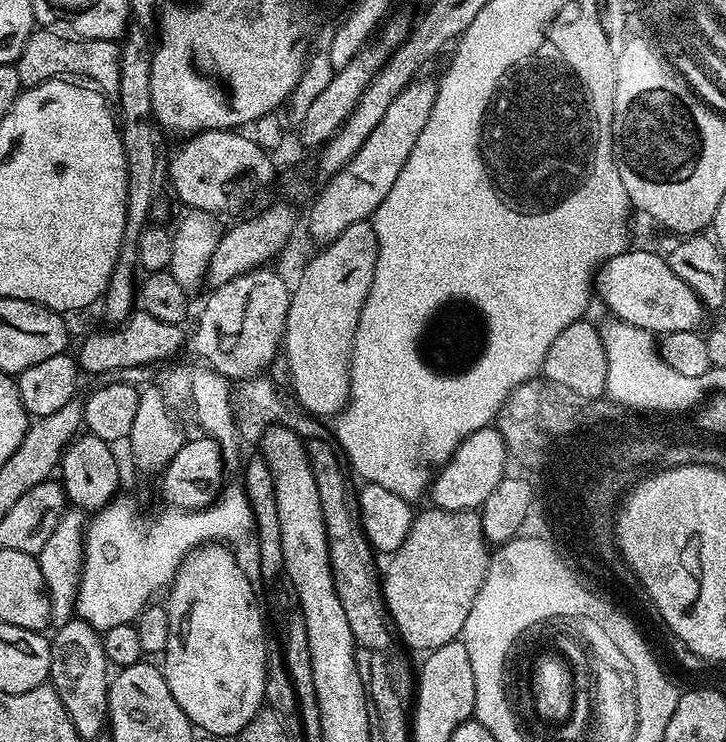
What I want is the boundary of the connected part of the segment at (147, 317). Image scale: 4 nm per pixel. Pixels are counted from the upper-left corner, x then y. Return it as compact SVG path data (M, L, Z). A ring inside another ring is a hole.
M139 310L133 311L121 324L109 327L109 332L92 332L80 344L78 364L85 373L95 374L100 371L118 370L119 367L159 365L159 360L172 356L180 347L185 347L186 332L179 324L158 322L158 318Z

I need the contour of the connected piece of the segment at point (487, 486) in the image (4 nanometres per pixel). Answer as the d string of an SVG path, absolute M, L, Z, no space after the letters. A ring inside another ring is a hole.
M489 426L470 434L454 450L454 454L435 473L430 484L431 503L447 512L470 512L479 509L490 498L494 486L506 475L510 455L506 442L496 426Z

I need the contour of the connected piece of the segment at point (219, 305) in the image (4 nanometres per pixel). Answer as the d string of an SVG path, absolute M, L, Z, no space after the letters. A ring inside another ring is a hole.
M256 269L246 275L239 275L225 285L213 289L200 314L196 330L190 336L190 348L201 357L199 358L211 371L232 382L249 380L261 375L270 362L277 356L283 341L285 320L288 317L291 291L283 278L270 272L270 269Z

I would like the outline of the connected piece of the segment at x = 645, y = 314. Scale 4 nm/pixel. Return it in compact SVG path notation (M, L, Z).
M634 248L600 265L594 281L594 292L598 300L623 324L638 326L653 334L674 330L697 331L706 315L706 309L698 294L694 294L694 290L690 290L690 286L686 286L686 282L682 282L682 278L678 278L674 270L670 270L663 255L647 252L644 248Z

